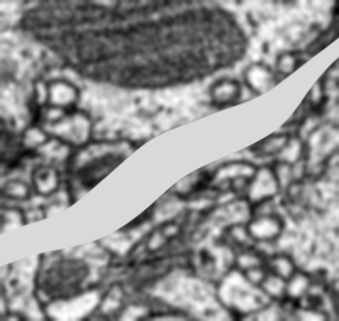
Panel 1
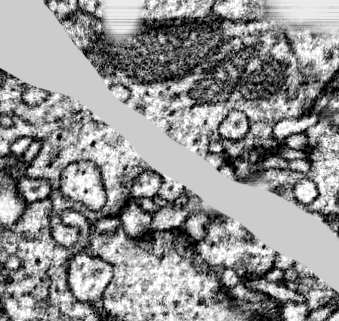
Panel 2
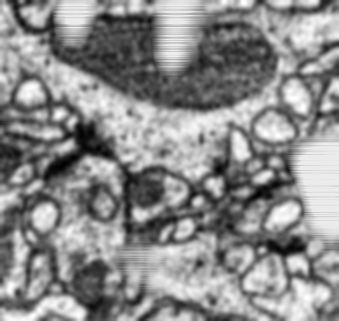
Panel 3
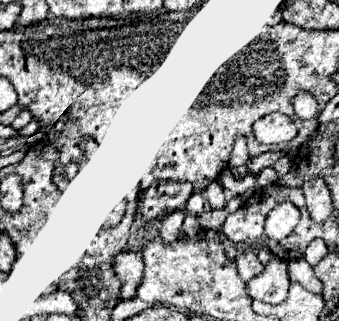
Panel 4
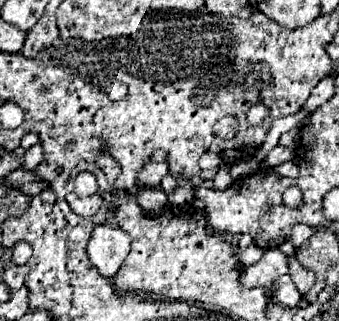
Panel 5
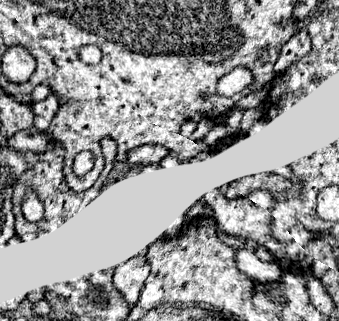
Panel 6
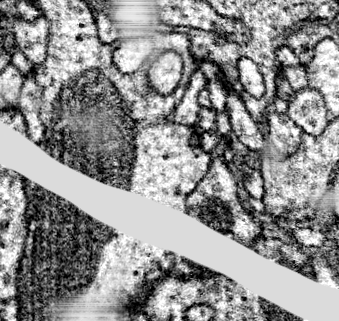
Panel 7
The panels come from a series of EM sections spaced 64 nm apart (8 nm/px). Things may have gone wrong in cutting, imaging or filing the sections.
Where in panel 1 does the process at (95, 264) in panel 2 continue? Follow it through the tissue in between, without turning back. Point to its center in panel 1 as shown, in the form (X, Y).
(112, 303)

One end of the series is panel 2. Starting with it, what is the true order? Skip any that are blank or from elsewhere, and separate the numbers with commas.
2, 5, 6, 4, 3, 7, 1

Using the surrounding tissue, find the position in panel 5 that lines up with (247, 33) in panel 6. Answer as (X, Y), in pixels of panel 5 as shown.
(269, 65)

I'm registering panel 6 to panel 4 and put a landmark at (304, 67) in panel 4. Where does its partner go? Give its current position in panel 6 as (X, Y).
(257, 13)

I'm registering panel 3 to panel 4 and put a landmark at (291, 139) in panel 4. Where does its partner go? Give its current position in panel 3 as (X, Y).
(290, 137)

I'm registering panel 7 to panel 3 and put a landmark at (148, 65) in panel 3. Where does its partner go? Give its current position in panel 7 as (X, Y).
(74, 232)

